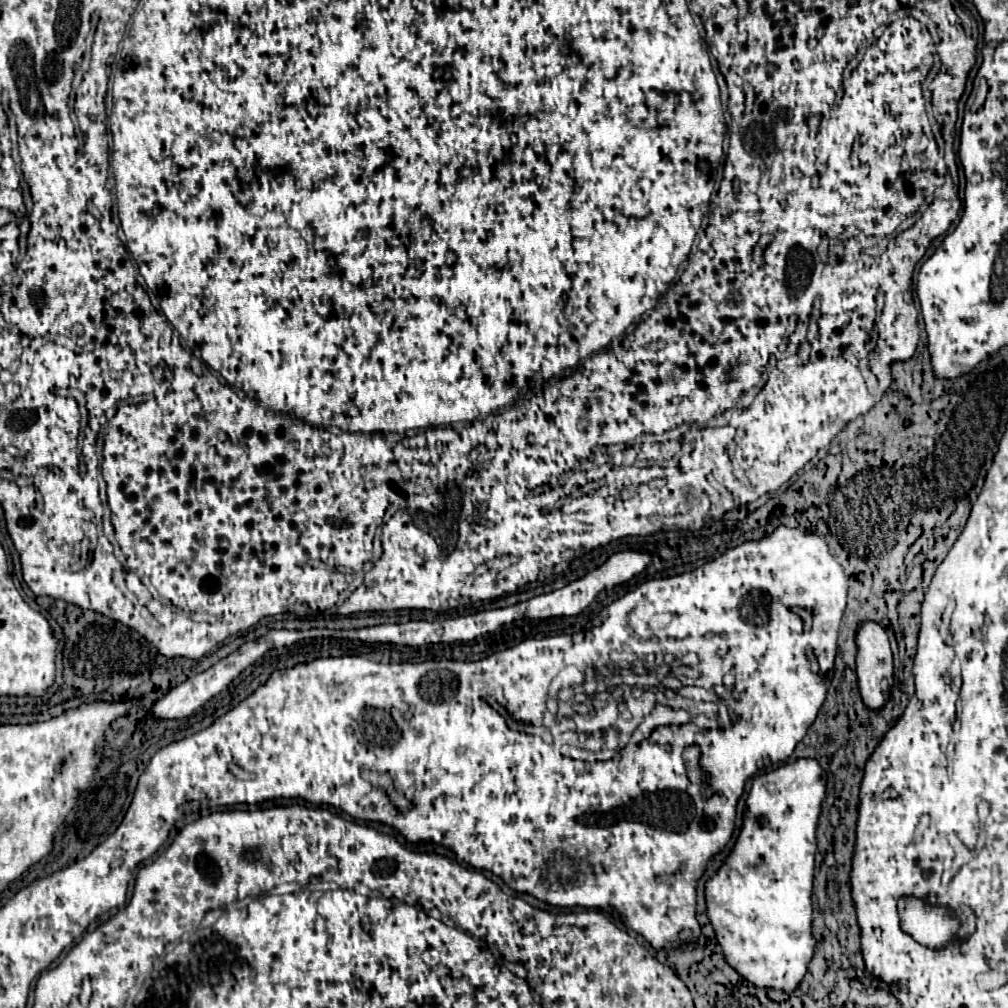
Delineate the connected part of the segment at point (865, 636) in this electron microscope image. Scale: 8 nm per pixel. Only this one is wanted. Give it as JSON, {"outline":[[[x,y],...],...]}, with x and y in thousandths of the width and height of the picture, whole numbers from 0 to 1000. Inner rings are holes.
{"outline":[[[856,617],[850,627],[848,627],[848,639],[850,639],[850,677],[852,677],[852,687],[856,690],[856,696],[870,704],[878,698],[882,692],[882,685],[886,681],[886,649],[882,641],[882,633],[878,625],[870,617]]]}

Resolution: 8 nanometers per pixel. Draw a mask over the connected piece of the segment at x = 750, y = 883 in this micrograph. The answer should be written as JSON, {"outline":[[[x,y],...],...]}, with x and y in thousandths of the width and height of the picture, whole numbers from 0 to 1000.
{"outline":[[[793,752],[787,758],[777,758],[761,768],[747,772],[741,792],[741,808],[737,812],[731,837],[699,875],[701,909],[709,923],[709,931],[717,940],[717,948],[725,960],[751,980],[769,980],[785,984],[801,964],[809,933],[805,929],[805,881],[809,861],[809,821],[818,790],[818,768],[811,754]]]}

